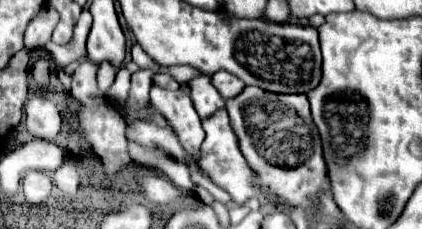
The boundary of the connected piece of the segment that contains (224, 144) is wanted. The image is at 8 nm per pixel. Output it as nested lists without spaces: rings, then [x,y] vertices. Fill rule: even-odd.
[[[226,109],[214,113],[212,117],[204,119],[202,121],[204,125],[204,131],[206,131],[206,139],[200,147],[200,155],[194,159],[194,165],[212,181],[216,183],[220,189],[224,189],[226,193],[230,193],[232,201],[236,203],[244,203],[248,197],[256,197],[258,191],[254,189],[254,179],[256,179],[256,173],[248,167],[244,155],[238,151],[238,139],[232,131],[232,125],[230,125],[230,117],[226,113]]]

